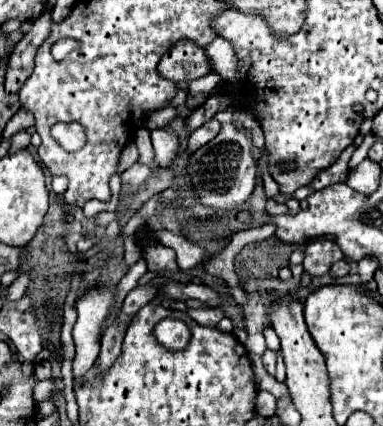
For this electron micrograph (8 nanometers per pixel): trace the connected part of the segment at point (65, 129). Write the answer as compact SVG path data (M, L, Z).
M79 122L55 124L51 128L51 134L67 152L75 152L75 150L79 150L79 148L83 148L87 144L85 130L83 130L83 126L79 126Z

